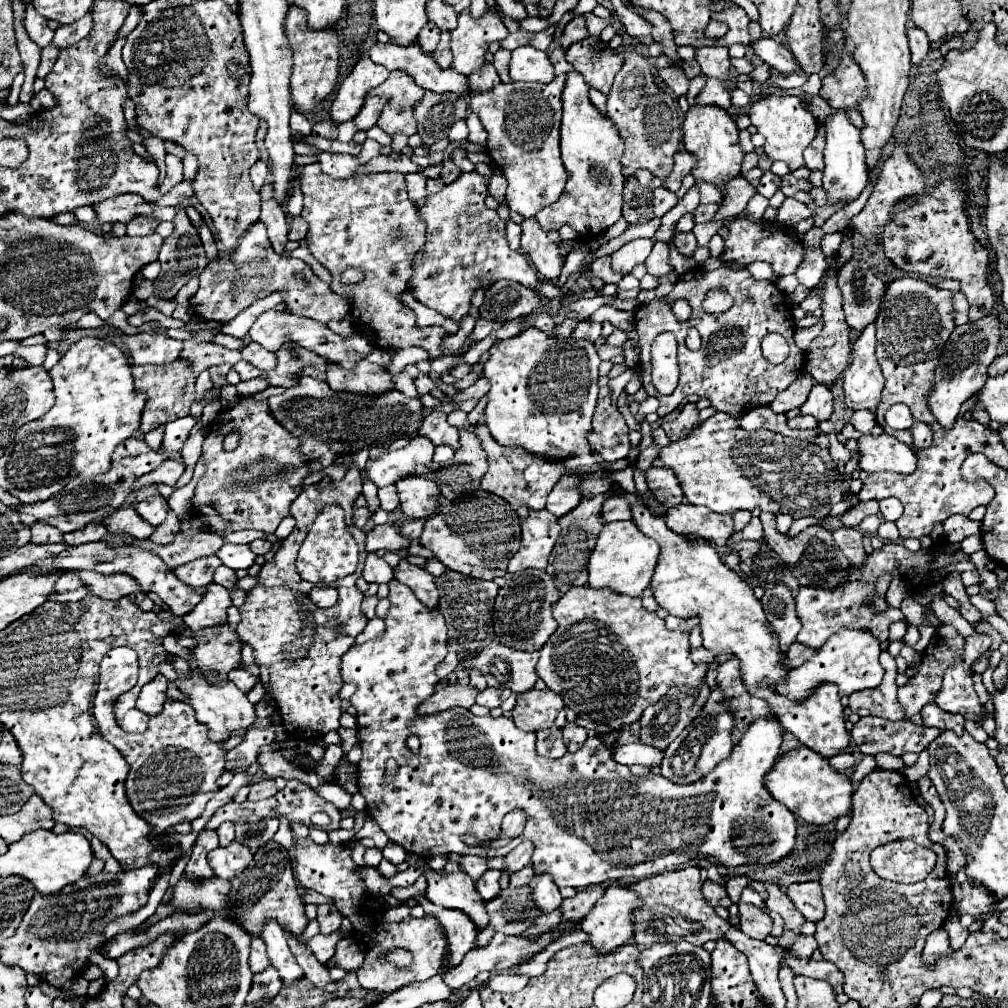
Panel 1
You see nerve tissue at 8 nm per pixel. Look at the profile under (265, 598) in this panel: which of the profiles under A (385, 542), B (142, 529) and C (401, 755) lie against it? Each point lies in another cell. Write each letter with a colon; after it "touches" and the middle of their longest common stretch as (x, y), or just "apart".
A: touches (365, 543)
B: apart
C: touches (340, 662)

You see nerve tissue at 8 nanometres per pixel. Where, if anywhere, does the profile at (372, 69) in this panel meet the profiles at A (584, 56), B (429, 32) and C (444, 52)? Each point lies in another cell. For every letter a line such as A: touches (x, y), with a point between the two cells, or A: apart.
A: apart
B: apart
C: apart

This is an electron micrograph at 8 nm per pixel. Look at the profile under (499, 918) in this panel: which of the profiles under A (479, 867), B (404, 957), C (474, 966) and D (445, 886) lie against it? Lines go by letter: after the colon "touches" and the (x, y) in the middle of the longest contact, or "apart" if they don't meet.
A: apart
B: apart
C: touches (494, 934)
D: touches (487, 914)

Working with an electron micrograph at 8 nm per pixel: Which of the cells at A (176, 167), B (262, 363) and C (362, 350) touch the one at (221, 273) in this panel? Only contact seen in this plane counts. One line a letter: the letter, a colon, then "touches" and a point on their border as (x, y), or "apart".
A: apart
B: apart
C: touches (306, 317)

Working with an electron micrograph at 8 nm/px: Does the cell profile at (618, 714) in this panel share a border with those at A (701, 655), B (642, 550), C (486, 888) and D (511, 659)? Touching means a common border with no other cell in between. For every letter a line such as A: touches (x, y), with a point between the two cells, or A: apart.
A: touches (695, 661)
B: touches (613, 590)
C: apart
D: touches (536, 663)

